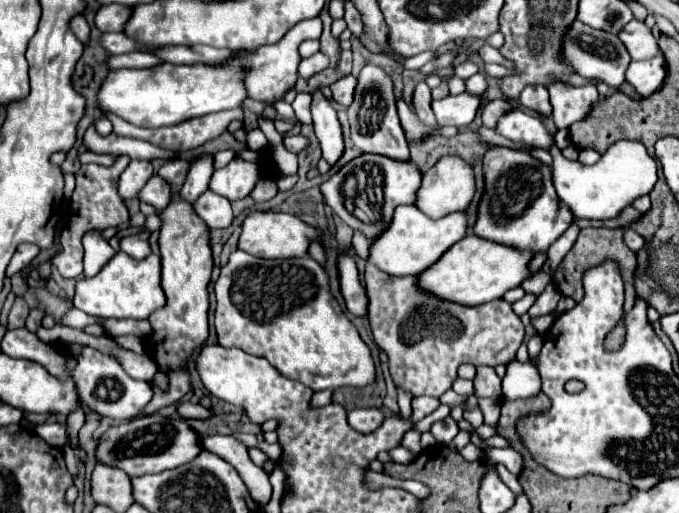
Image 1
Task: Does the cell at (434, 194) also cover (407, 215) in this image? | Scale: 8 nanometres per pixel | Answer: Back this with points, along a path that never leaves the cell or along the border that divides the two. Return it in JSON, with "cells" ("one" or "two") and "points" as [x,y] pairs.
{"cells":"two","points":[[413,205],[417,206],[426,216],[432,217],[433,219],[443,218],[444,216],[447,216],[448,214],[453,214],[454,212],[464,212]]}

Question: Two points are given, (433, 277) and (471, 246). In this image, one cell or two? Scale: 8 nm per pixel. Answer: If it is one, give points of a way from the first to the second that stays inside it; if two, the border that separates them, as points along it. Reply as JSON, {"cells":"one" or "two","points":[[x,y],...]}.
{"cells":"one","points":[[458,270]]}

